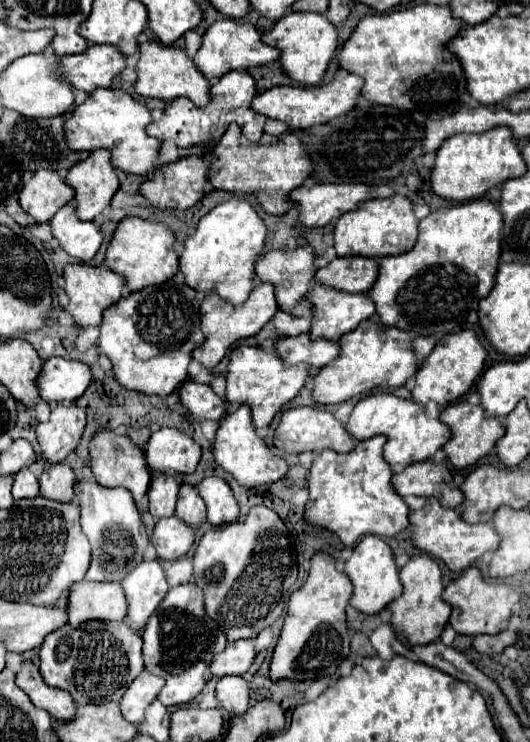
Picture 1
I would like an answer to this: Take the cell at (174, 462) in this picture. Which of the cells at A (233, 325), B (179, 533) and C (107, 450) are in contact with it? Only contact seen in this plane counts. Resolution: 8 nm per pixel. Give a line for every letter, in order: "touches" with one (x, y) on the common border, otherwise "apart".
A: apart
B: apart
C: touches (146, 463)

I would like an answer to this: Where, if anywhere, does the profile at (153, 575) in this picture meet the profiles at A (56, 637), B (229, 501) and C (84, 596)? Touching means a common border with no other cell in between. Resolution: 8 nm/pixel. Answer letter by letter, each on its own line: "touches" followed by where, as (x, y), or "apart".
A: touches (130, 627)
B: apart
C: touches (126, 599)

